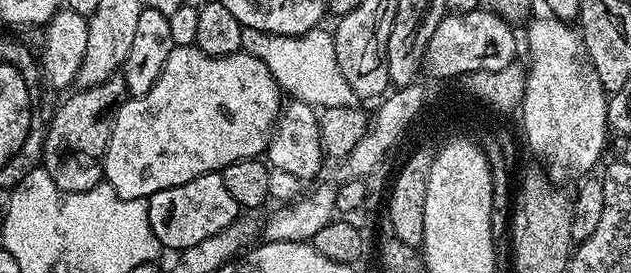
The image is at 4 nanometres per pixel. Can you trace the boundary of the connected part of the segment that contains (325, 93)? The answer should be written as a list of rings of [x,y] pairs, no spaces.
[[[242,28],[242,51],[268,65],[268,73],[291,100],[315,109],[355,106],[352,85],[336,65],[336,45],[329,30],[315,29],[303,35],[273,35],[260,29]]]

